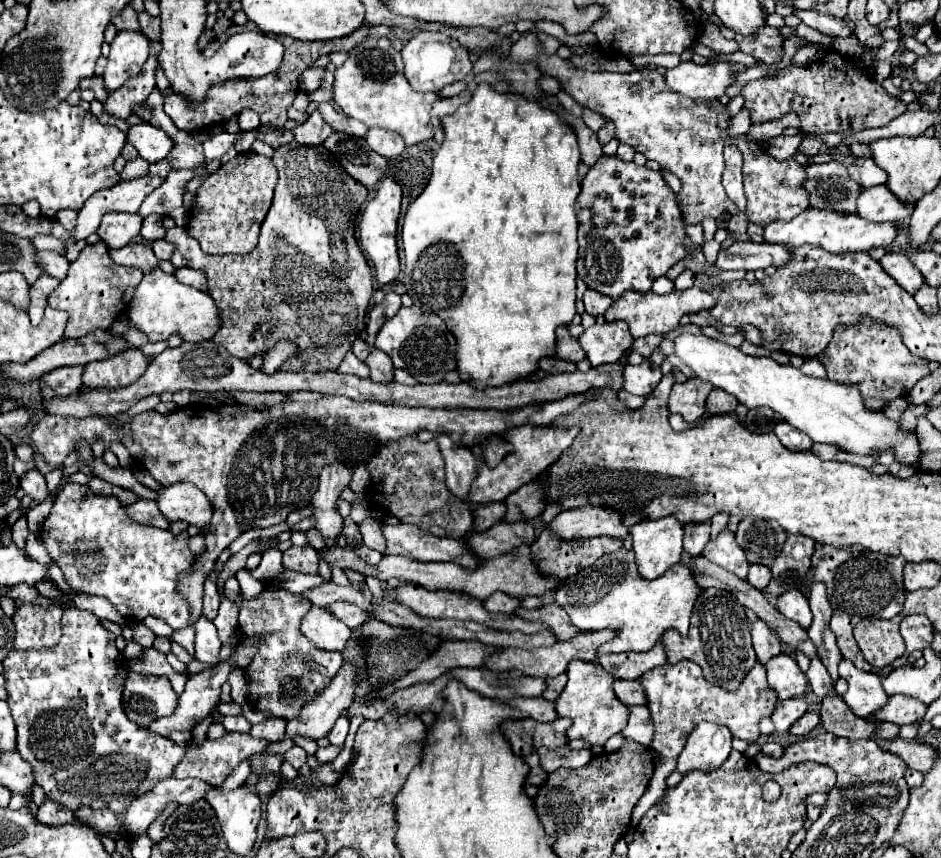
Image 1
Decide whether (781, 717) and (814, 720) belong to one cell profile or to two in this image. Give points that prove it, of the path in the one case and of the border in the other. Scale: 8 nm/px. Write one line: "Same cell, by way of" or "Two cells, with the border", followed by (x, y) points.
Two cells, with the border (789, 732), (792, 724), (795, 724), (804, 714), (813, 709)

